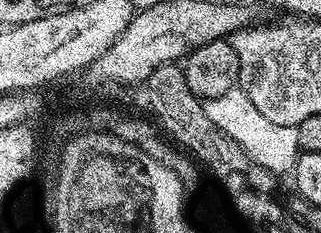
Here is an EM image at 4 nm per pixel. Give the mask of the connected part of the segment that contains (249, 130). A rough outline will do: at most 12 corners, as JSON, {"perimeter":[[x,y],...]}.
{"perimeter":[[243,90],[204,112],[273,175],[302,154],[298,127],[274,125]]}

